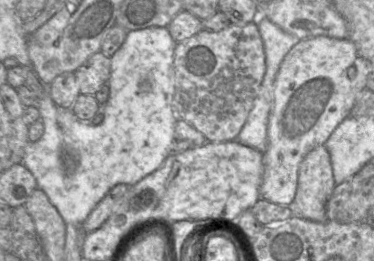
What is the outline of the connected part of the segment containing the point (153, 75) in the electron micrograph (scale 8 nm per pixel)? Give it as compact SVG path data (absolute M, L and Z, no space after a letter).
M148 27L140 30L131 30L121 47L110 57L110 77L108 85L110 89L109 98L104 104L104 119L99 125L92 125L91 121L80 121L71 109L57 105L51 98L49 84L42 81L44 87L43 97L38 100L40 120L44 124L44 132L36 142L28 142L24 149L22 164L26 166L36 179L38 188L48 196L52 205L58 210L66 224L83 226L92 210L105 197L105 195L116 185L126 184L133 186L149 174L159 169L165 160L171 155L171 144L174 137L175 126L178 117L174 109L174 50L176 42L173 40L167 27Z

